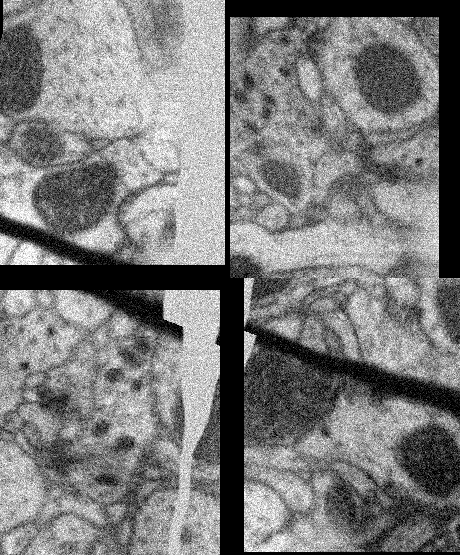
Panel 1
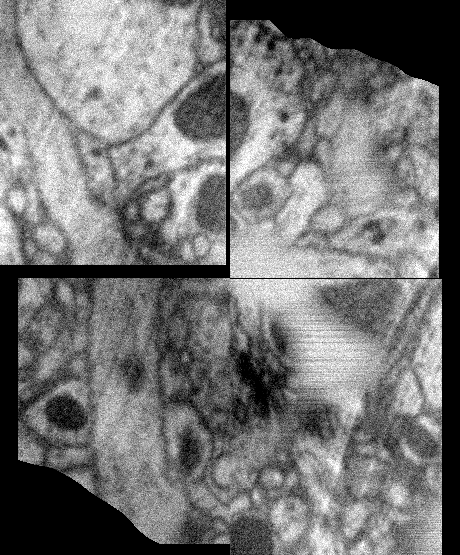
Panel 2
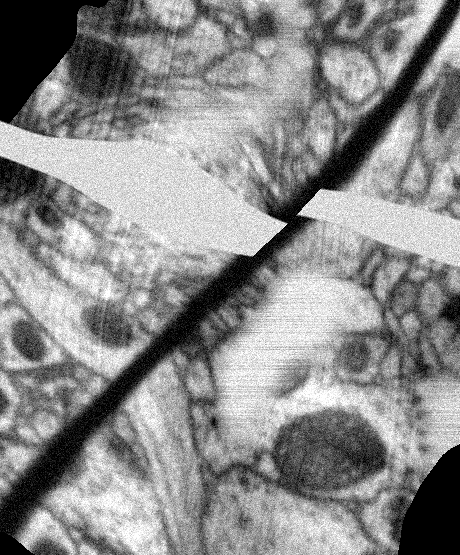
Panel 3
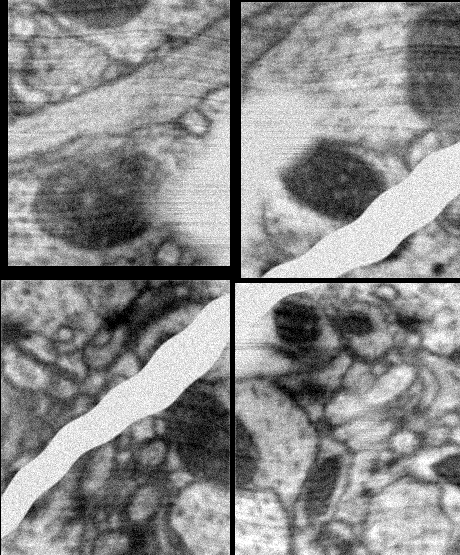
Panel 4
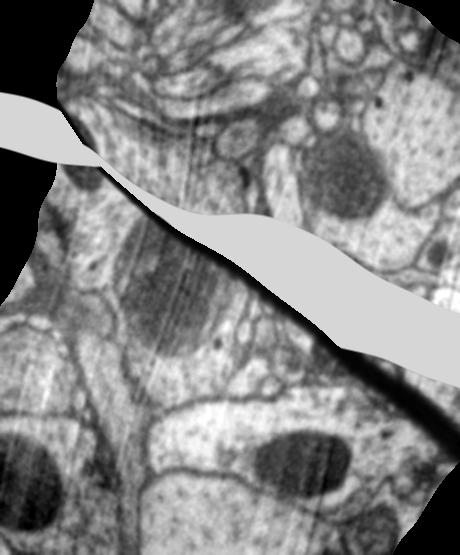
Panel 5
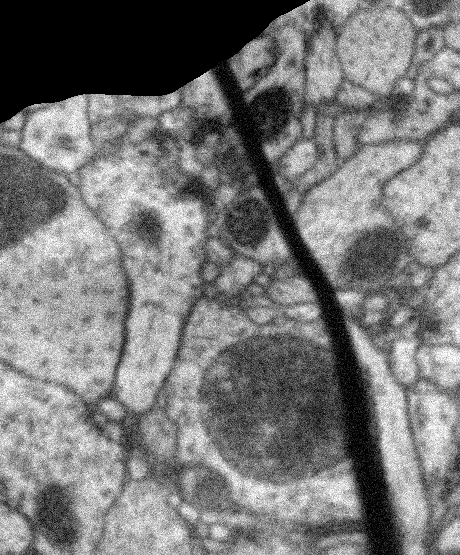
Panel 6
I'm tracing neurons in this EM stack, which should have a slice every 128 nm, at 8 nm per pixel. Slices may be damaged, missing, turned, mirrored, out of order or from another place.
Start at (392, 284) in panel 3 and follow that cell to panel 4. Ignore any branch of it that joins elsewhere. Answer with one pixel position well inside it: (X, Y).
(341, 409)

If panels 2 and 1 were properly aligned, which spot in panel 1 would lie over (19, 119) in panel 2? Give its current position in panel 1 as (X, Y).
(178, 34)

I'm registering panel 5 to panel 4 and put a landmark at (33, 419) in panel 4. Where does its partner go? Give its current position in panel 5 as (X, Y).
(216, 66)

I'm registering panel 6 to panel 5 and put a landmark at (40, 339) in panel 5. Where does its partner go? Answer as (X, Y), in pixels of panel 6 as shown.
(179, 527)

